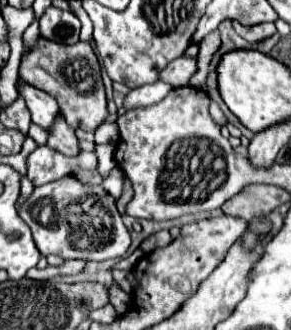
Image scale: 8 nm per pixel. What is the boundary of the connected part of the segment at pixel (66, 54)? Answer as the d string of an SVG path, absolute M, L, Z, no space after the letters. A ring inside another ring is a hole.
M38 38L36 46L26 50L22 54L20 62L20 76L24 82L48 92L58 100L60 112L66 118L70 128L86 128L96 130L102 120L106 118L106 96L104 96L104 84L100 76L100 64L98 58L90 46L90 42L78 42L78 44L58 44L46 38ZM78 74L88 74L88 78L80 80L84 84L84 94L78 92Z

